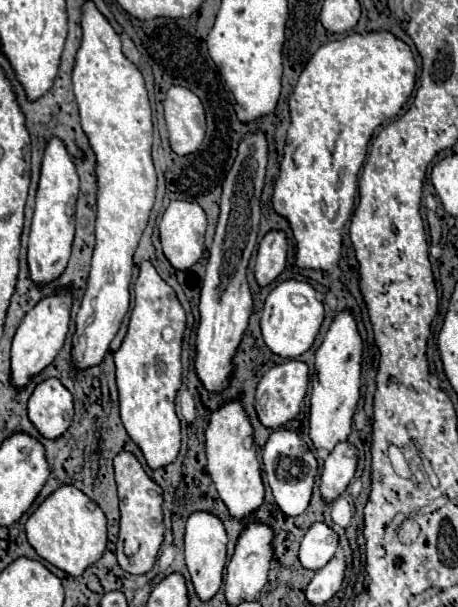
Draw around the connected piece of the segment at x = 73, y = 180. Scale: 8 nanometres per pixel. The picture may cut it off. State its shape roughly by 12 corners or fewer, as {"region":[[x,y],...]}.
{"region":[[52,137],[36,193],[28,265],[60,277],[74,239],[78,173]]}

